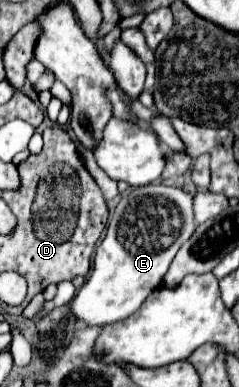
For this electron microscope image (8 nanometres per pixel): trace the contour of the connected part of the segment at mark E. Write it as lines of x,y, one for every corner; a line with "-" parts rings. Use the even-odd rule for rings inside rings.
144,185
122,197
110,217
106,237
96,249
94,271
70,301
70,313
86,327
104,327
130,317
160,287
178,249
190,239
194,225
192,195
168,185

